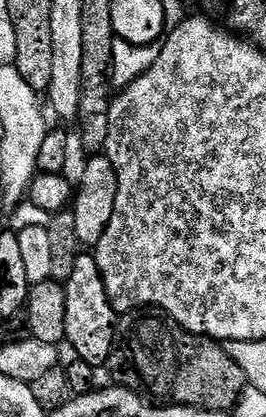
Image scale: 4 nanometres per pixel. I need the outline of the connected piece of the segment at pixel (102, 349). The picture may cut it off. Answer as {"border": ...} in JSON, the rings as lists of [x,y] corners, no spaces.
{"border":[[[80,253],[75,258],[73,273],[67,278],[67,304],[65,305],[65,340],[66,346],[75,350],[74,354],[84,359],[93,368],[99,369],[106,364],[111,356],[117,312],[109,301],[105,281],[101,277],[101,269],[97,265],[94,254]]]}

